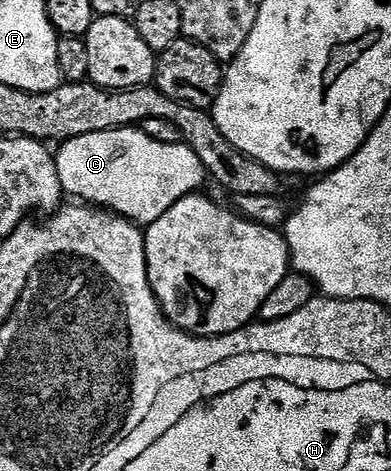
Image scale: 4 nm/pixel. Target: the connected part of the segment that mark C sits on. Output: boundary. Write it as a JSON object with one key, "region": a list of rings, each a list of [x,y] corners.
{"region":[[[135,126],[114,128],[111,131],[75,136],[64,141],[58,147],[59,152],[57,150],[55,154],[55,165],[62,191],[84,203],[116,212],[141,226],[152,224],[157,218],[161,218],[169,207],[196,189],[194,187],[197,182],[194,176],[204,175],[205,169],[198,154],[185,142],[161,142],[143,131],[145,130]]]}

